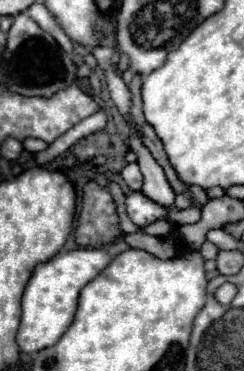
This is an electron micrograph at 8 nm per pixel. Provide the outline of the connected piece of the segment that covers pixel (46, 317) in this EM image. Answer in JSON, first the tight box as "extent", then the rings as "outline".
{"extent":[16,248,112,354],"outline":[[[76,248],[70,252],[62,250],[54,258],[36,266],[22,296],[22,320],[16,336],[20,352],[34,354],[42,348],[56,344],[56,340],[60,340],[60,336],[74,320],[80,290],[90,280],[94,280],[110,264],[110,260],[112,258],[104,250]]]}

